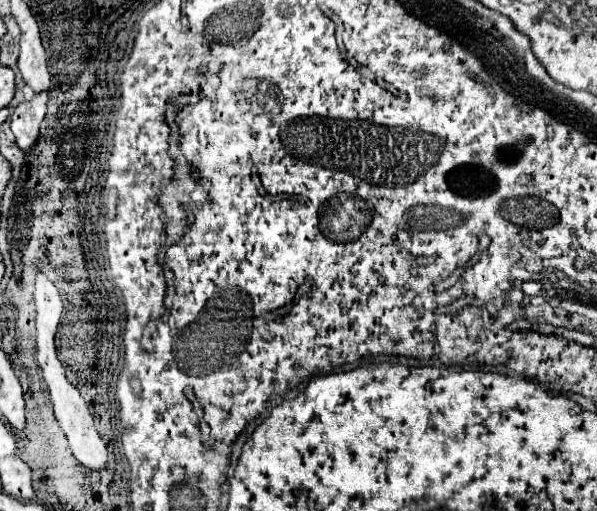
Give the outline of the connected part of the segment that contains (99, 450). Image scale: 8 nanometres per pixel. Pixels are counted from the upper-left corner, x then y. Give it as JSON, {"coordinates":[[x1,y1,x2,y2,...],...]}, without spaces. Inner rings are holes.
{"coordinates":[[37,331,37,363,43,371,43,379,49,387,49,395,51,395,51,401,53,401,53,409,55,409,55,417,61,425,61,429,65,431,67,439,69,439,69,445,71,445,71,451,75,455,75,459,91,469,103,469,105,463,107,463,107,451,105,451,105,443,103,439,99,437,95,425,93,425,93,417,83,401,83,397,79,395,77,387,71,385,65,377,65,369,61,365,61,361,57,359,57,353,55,353,55,345,53,345,53,339,51,337,39,337,41,331]]}

